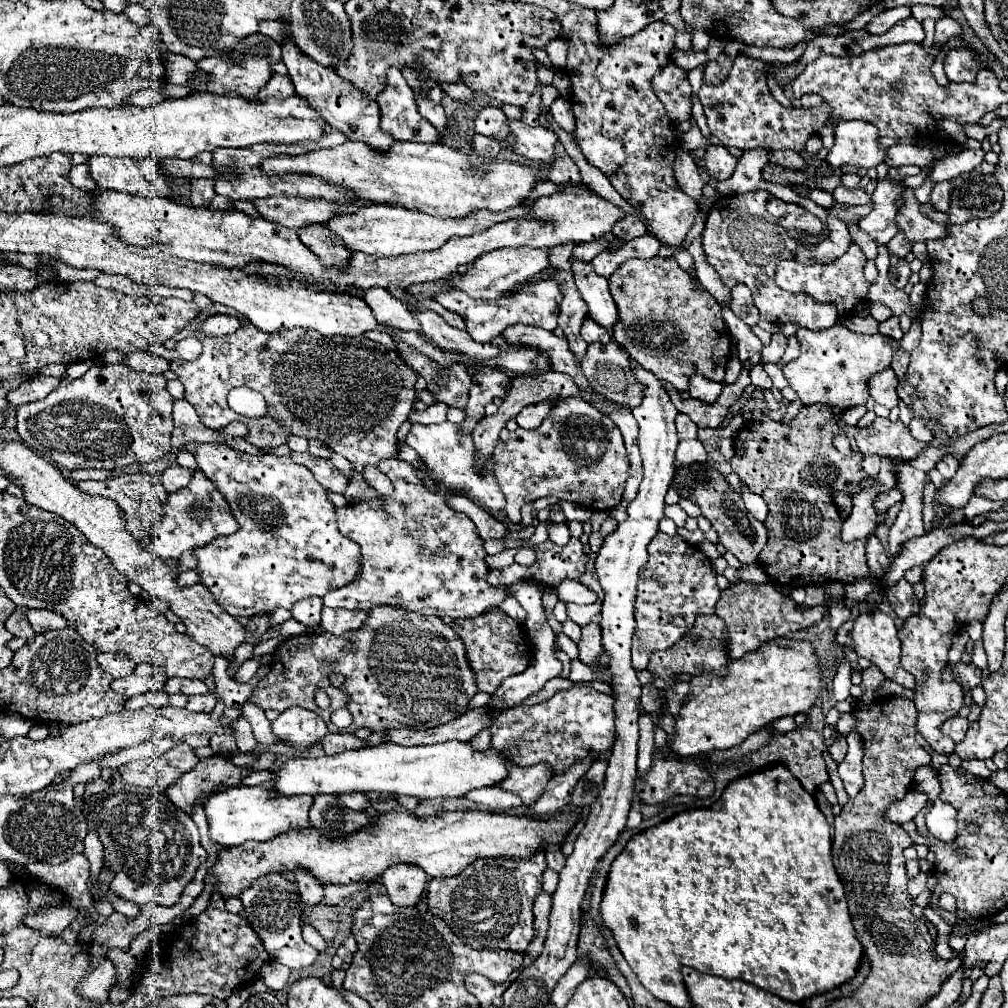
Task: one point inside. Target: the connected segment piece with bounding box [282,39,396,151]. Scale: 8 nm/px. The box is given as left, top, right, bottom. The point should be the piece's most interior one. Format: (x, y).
(340, 103)

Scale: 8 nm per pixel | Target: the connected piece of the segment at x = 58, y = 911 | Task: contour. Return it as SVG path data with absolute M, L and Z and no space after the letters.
M46 907L46 909L38 911L38 913L26 915L26 917L22 919L22 923L24 923L26 927L30 927L30 929L40 931L42 935L60 935L60 933L76 919L78 911L84 911L84 909L78 909L78 907Z

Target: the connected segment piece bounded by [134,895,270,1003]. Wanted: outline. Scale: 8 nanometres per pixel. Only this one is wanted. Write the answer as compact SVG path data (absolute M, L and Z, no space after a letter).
M214 895L206 911L198 915L190 925L179 929L178 940L170 941L164 957L160 961L150 961L148 971L140 971L136 977L134 991L148 995L154 1003L160 997L170 995L212 995L218 999L228 999L236 987L244 987L258 977L262 965L270 959L258 933L246 923L242 915L232 915L226 911L222 899Z

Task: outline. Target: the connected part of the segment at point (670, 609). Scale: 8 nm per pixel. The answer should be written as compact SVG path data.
M658 533L648 545L648 555L646 565L640 571L636 595L638 629L632 643L634 671L644 671L654 651L670 649L680 637L684 637L694 625L696 615L712 615L714 605L720 599L716 573L712 571L710 559L700 549L692 549L692 545L688 545L682 537Z

